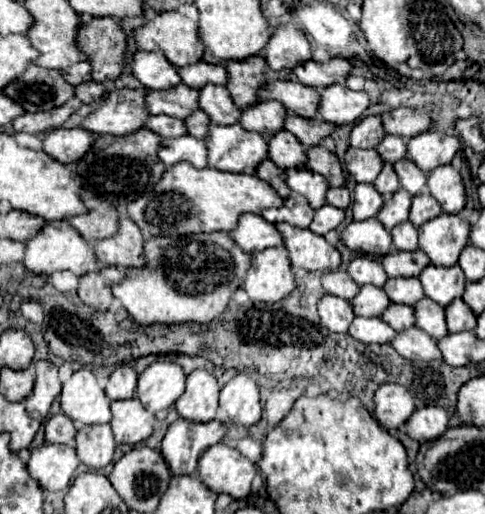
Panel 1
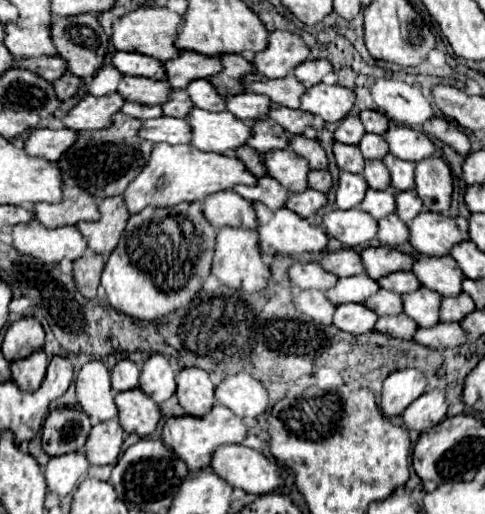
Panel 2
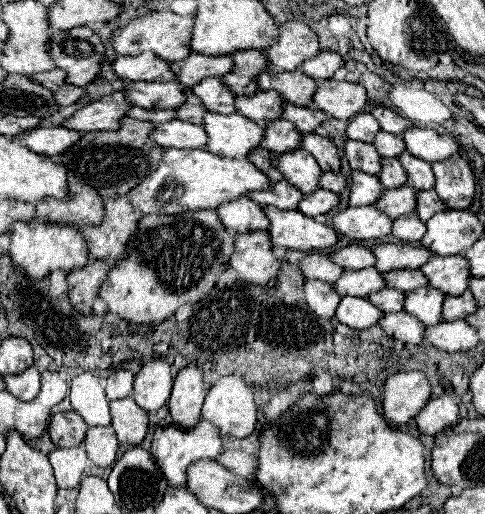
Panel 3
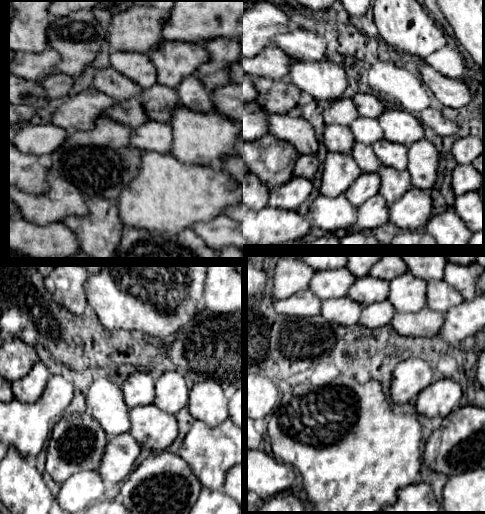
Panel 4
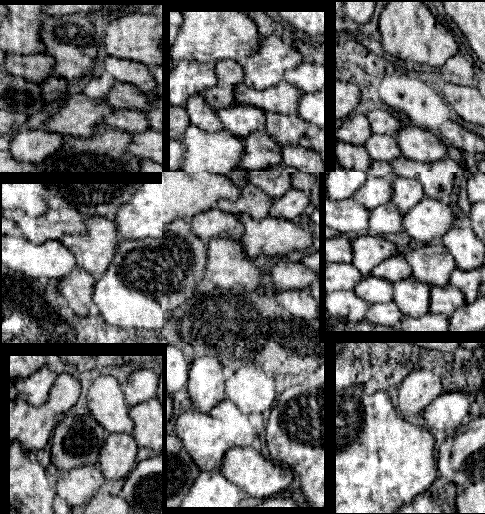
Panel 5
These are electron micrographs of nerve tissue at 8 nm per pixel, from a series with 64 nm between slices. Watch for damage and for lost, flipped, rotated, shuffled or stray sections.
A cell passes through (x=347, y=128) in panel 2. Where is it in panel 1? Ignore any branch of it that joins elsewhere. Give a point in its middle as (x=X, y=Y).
(x=369, y=133)

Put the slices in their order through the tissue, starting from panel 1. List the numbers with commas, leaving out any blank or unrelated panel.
1, 3, 2, 5, 4

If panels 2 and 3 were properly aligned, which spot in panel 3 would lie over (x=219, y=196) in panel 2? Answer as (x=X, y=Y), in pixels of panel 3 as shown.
(x=225, y=200)

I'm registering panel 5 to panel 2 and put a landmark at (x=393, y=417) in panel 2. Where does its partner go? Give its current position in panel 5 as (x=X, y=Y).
(x=411, y=421)

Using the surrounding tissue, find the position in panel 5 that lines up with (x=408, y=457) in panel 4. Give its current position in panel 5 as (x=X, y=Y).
(x=424, y=465)

